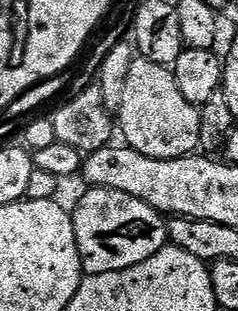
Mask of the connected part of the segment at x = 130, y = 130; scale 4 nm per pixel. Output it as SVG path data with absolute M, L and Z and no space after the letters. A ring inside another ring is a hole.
M133 58L130 74L126 77L126 89L122 92L122 105L118 112L118 131L124 134L123 142L146 157L159 159L177 159L191 155L200 146L200 112L178 90L178 81L174 81L171 70L149 59Z

